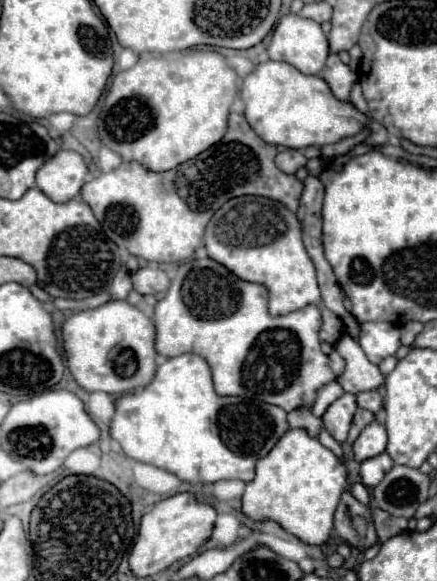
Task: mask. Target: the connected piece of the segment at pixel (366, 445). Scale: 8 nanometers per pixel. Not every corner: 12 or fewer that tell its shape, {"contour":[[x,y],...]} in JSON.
{"contour":[[373,421],[353,443],[357,463],[385,451],[387,431]]}

